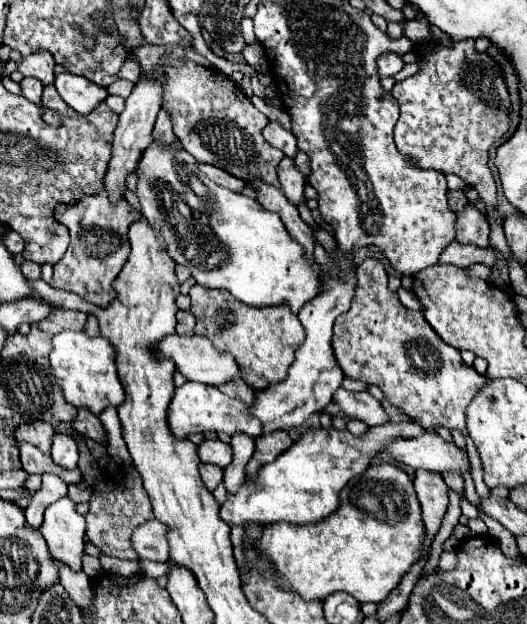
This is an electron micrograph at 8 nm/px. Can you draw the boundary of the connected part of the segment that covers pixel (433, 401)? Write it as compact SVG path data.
M367 256L363 260L355 298L351 308L335 320L331 346L345 376L379 386L389 404L423 424L425 430L437 426L459 430L467 442L477 494L487 496L489 488L483 482L483 464L465 426L465 410L477 390L485 384L485 376L477 374L475 368L465 366L459 350L441 342L419 310L409 310L399 302L397 292L391 292L387 286L385 264L379 258Z

